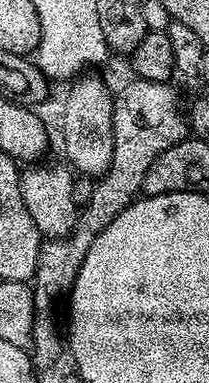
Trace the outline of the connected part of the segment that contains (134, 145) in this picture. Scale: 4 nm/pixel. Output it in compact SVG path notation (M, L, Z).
M141 78L131 81L114 94L114 156L110 160L110 168L95 183L90 202L79 207L71 232L64 238L45 241L38 252L34 293L36 309L41 315L55 308L55 298L63 299L71 291L82 268L82 260L86 260L86 252L90 252L90 244L94 244L94 240L98 240L98 236L110 228L112 221L128 207L129 201L141 193L150 164L154 164L164 150L174 148L189 137L188 119L182 106L180 110L180 98L176 95L175 85Z

